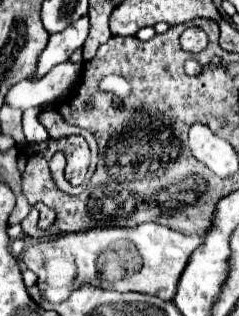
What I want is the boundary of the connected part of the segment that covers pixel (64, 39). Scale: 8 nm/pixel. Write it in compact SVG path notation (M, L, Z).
M81 17L75 25L71 25L71 29L65 29L63 33L51 35L47 47L39 55L37 69L29 77L29 81L37 81L37 79L45 77L51 67L55 67L57 63L67 61L77 49L83 47L83 41L85 41L87 33L89 33L89 17Z

